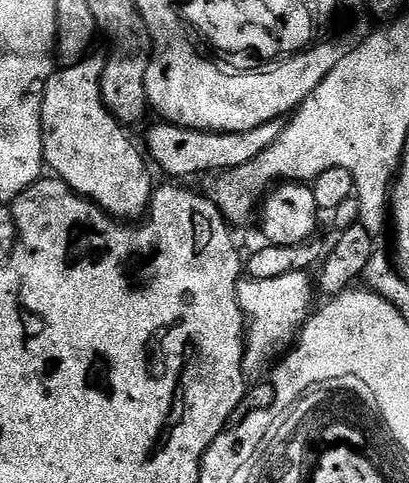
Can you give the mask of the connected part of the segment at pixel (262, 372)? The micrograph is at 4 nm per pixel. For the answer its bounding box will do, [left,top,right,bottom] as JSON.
[237,271,315,384]

